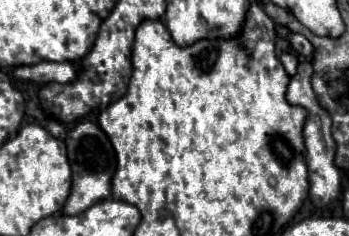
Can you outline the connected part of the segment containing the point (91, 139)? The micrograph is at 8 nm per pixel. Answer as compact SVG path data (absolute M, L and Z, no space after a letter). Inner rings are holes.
M90 121L78 123L68 133L66 145L68 145L70 167L72 167L72 191L64 205L64 213L78 215L78 211L86 211L86 207L92 207L94 203L98 203L110 195L112 175L116 171L116 153L114 153L114 147L112 147L108 135Z

